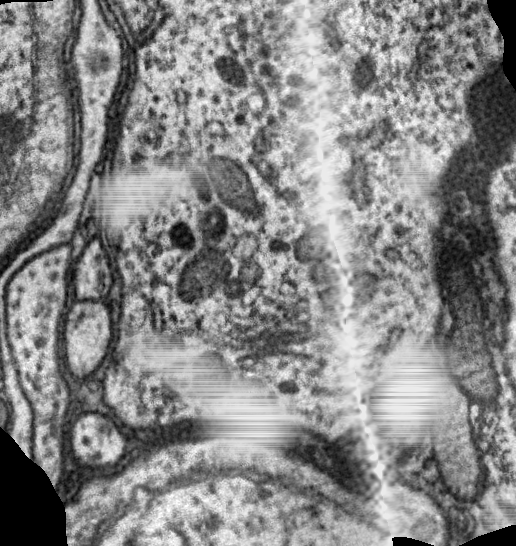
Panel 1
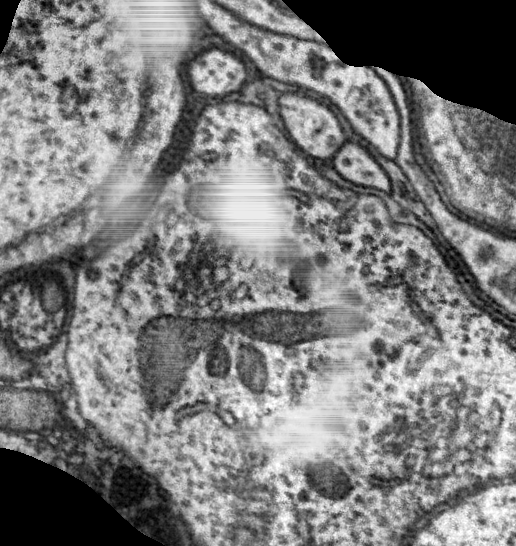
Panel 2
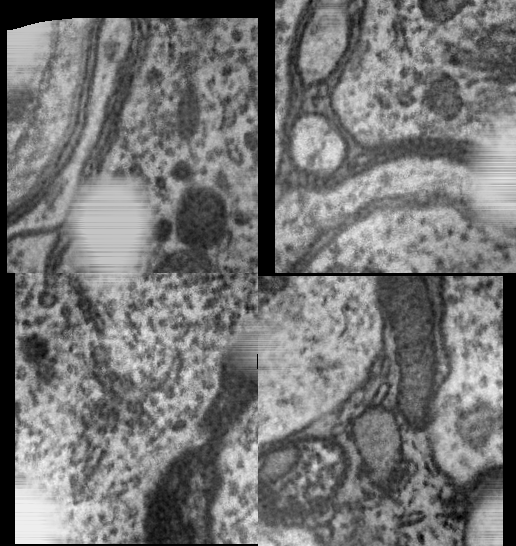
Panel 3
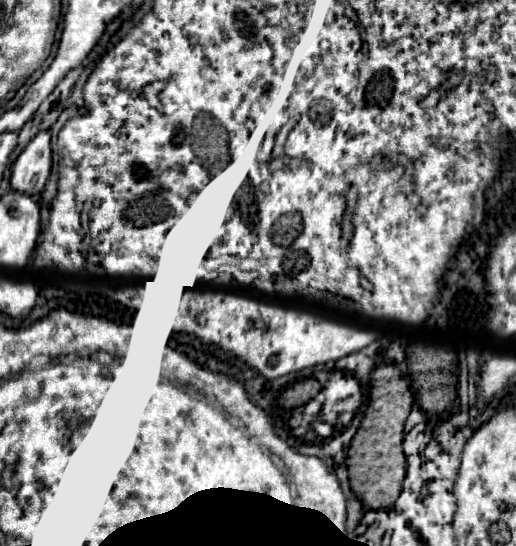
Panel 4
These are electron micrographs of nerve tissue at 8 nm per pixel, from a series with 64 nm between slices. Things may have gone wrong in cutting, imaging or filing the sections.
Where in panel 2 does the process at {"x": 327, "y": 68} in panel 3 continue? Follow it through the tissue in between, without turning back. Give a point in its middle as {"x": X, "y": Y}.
{"x": 313, "y": 127}

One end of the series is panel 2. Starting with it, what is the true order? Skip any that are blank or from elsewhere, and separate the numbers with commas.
2, 4, 1, 3

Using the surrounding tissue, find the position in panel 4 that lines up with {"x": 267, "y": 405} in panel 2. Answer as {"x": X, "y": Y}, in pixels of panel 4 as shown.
{"x": 321, "y": 192}

